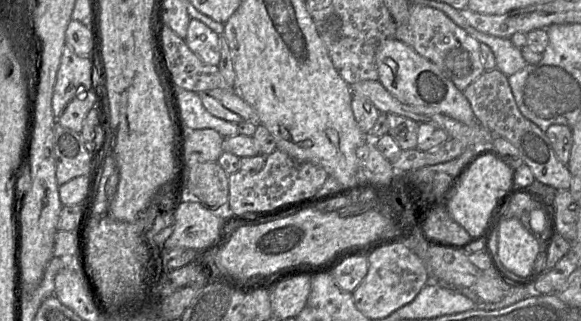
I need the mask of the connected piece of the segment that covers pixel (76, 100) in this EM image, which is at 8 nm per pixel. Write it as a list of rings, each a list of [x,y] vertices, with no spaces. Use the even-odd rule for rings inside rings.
[[[80,89],[57,118],[57,123],[81,132],[86,115],[93,107],[96,109],[98,104],[99,95],[94,89]]]

